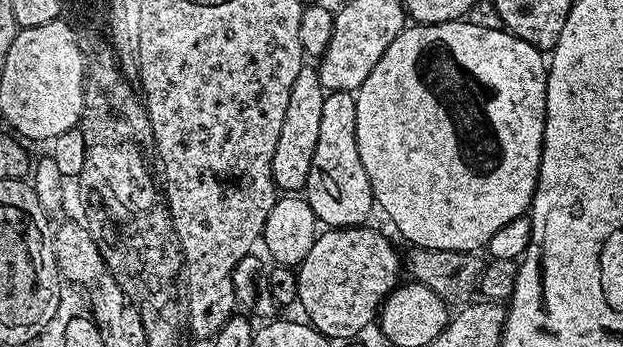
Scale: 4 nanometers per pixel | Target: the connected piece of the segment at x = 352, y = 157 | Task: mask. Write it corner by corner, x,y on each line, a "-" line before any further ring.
328,92
322,102
322,123
318,129
318,146
314,146
314,158
310,162
306,199
314,210
317,221
328,228
355,228
369,223
368,215
374,209
374,197
366,166
362,166
362,154
358,154
356,123
358,110
356,97
350,92

